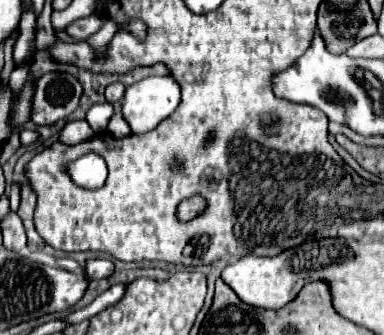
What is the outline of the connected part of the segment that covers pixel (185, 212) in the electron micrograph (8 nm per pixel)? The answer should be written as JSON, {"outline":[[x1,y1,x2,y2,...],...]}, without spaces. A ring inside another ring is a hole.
{"outline":[[193,196,193,198,185,200,185,202,181,202,181,206,179,206,179,218,181,220,191,220,193,216,197,216,203,210,203,206,205,206,205,200,199,198,199,196]]}

